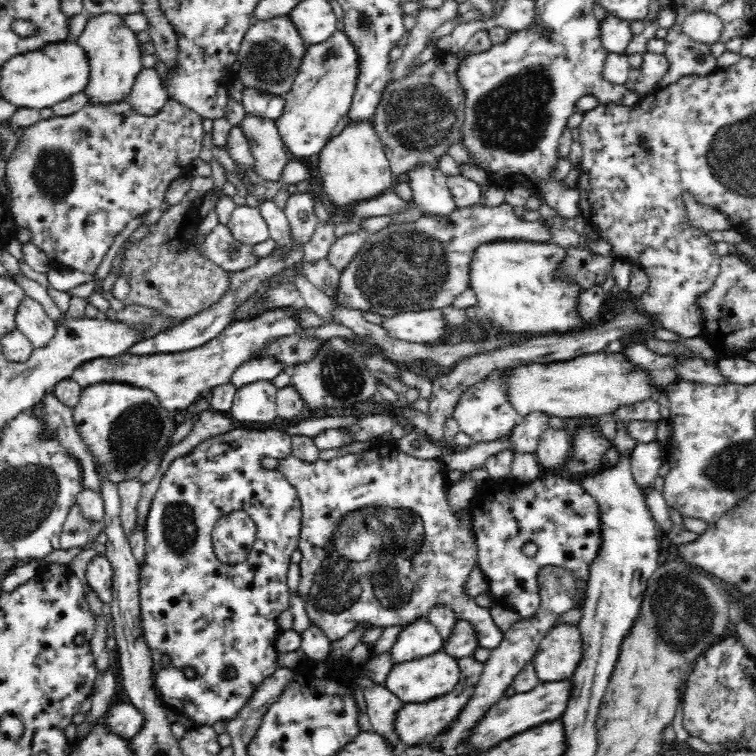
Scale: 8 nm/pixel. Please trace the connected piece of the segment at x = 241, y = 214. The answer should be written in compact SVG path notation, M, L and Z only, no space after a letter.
M237 206L226 225L236 240L246 244L260 244L269 239L269 228L259 208Z

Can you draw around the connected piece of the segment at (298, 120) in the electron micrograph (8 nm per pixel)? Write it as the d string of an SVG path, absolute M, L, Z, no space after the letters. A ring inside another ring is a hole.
M344 30L334 31L334 34L324 42L309 45L300 63L298 74L293 80L292 90L282 96L285 110L276 121L281 139L285 141L286 148L294 158L305 159L321 152L336 124L342 120L342 116L348 112L353 102L358 75L360 75L360 49Z

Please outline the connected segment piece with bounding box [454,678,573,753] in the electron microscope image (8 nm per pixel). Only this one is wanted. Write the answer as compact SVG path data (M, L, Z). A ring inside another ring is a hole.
M568 678L540 682L536 688L530 689L528 692L514 693L509 697L502 697L494 706L490 707L484 718L480 720L471 738L465 743L459 744L454 753L471 751L472 748L492 748L494 744L498 744L498 740L506 740L507 737L546 722L552 723L553 720L558 720L565 714L572 694L573 681L572 678Z

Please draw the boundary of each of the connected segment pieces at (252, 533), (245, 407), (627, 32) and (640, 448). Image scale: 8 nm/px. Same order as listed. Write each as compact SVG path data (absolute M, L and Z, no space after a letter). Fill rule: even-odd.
M232 511L213 526L211 539L214 552L222 562L240 566L250 559L256 538L256 525L246 511Z
M257 380L237 389L234 402L228 411L230 418L240 422L270 422L277 417L278 389L272 381Z
M609 14L598 22L598 27L600 27L600 44L603 48L607 52L624 54L634 35L631 31L631 21Z
M658 440L636 445L631 454L631 471L636 484L641 489L659 480L658 470L664 458L665 449L660 449Z

